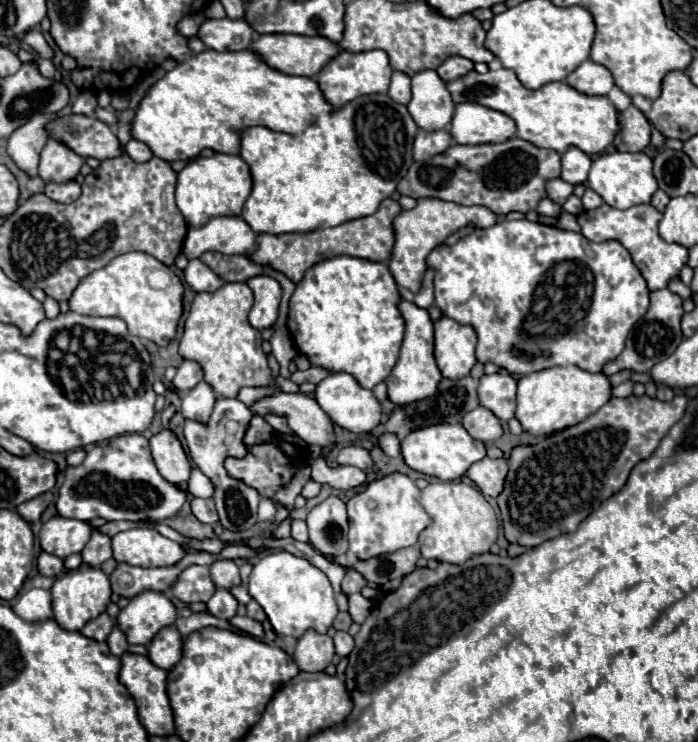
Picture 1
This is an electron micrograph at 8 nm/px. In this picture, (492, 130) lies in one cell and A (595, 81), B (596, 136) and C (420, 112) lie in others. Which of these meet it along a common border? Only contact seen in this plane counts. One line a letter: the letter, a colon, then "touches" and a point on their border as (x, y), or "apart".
A: apart
B: touches (492, 109)
C: touches (452, 117)

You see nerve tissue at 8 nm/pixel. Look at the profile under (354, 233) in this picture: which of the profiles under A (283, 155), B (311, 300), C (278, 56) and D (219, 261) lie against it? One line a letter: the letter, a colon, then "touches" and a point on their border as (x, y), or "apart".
A: touches (325, 227)
B: touches (341, 255)
C: apart
D: touches (272, 268)

